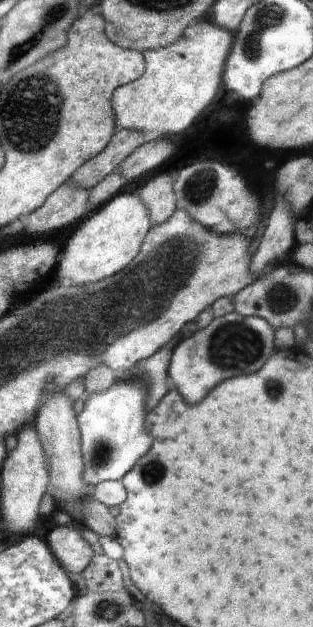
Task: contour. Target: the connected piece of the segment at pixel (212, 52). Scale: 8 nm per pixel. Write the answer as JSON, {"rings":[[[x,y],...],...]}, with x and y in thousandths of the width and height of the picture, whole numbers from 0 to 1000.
{"rings":[[[671,30],[594,45],[585,56],[546,72],[460,81],[463,118],[419,132],[403,132],[396,140],[383,139],[383,147],[371,147],[367,191],[374,204],[396,203],[454,211],[511,207],[524,219],[575,219],[581,207],[594,207],[626,191],[626,185],[684,159],[696,137],[703,137],[703,108],[719,112],[716,96],[735,83],[735,73],[744,73],[735,49]]]}

